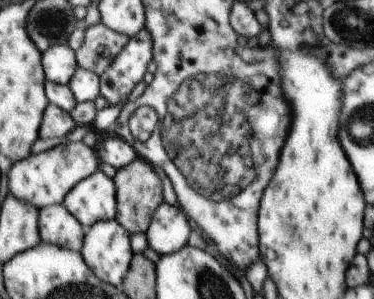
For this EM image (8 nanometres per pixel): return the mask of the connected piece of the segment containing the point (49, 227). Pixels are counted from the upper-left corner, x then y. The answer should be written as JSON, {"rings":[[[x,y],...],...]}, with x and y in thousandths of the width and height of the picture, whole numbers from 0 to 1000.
{"rings":[[[168,682],[107,696],[102,759],[115,813],[158,819],[206,843],[225,819],[225,756],[217,756]]]}

